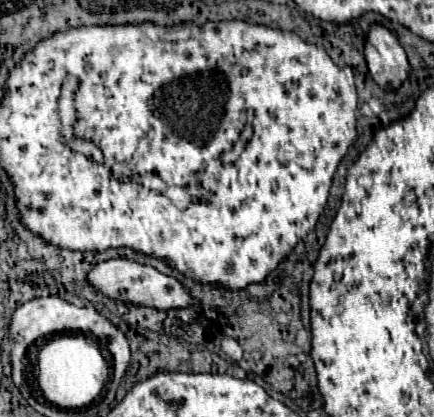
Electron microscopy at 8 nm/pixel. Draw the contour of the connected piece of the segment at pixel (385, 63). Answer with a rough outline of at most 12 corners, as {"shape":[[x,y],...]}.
{"shape":[[372,23],[364,57],[380,87],[400,87],[410,65],[396,35]]}

